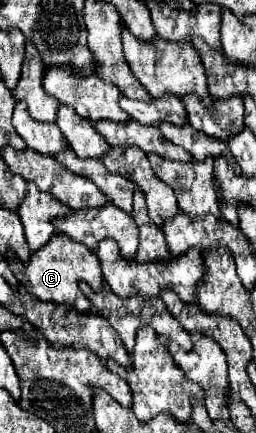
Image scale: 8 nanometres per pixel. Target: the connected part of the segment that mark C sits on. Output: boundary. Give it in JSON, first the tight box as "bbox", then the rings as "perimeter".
{"bbox":[22,233,106,315],"perimeter":[[[62,233],[54,235],[54,239],[50,239],[50,243],[42,247],[42,251],[32,253],[30,265],[24,269],[22,277],[24,277],[22,285],[30,295],[38,297],[40,301],[66,305],[70,311],[76,311],[80,315],[92,313],[92,303],[80,291],[80,281],[86,281],[92,287],[92,291],[106,289],[98,255],[88,247],[82,247],[82,243],[74,243],[72,239],[66,239],[66,235]]]}

